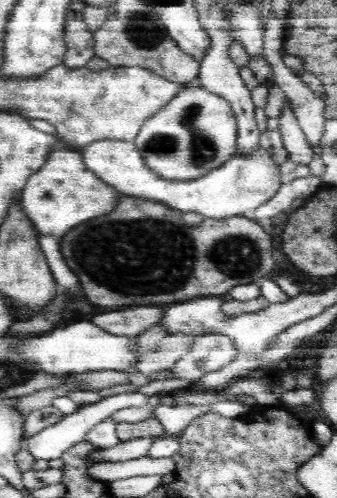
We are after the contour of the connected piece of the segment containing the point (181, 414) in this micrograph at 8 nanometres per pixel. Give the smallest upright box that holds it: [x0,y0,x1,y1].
[154,404,209,436]

